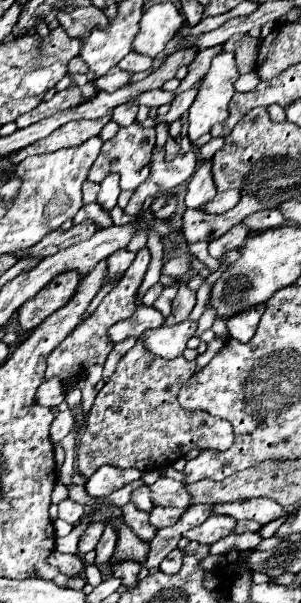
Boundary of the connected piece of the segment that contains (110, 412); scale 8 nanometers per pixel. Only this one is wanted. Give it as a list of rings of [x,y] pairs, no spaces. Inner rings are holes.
[[[138,340],[134,348],[126,352],[126,356],[118,362],[116,372],[108,378],[104,388],[98,392],[92,410],[86,418],[80,442],[78,442],[78,472],[84,478],[90,478],[100,466],[110,464],[116,468],[138,468],[142,472],[146,470],[162,470],[168,466],[168,462],[176,462],[192,448],[214,448],[214,450],[226,450],[232,446],[234,434],[232,426],[226,420],[214,418],[210,414],[204,414],[202,410],[184,410],[178,404],[178,390],[184,382],[196,372],[196,362],[186,360],[184,356],[178,356],[174,360],[156,358],[148,350],[144,350],[144,344]]]

